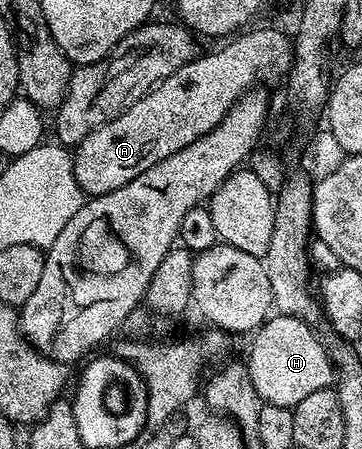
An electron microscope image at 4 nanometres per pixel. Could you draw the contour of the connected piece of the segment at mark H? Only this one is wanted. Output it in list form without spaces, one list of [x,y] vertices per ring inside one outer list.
[[[277,313],[255,331],[252,351],[246,357],[250,380],[261,403],[294,407],[310,392],[327,390],[334,382],[334,363],[329,347],[320,343],[313,327],[289,314]]]

